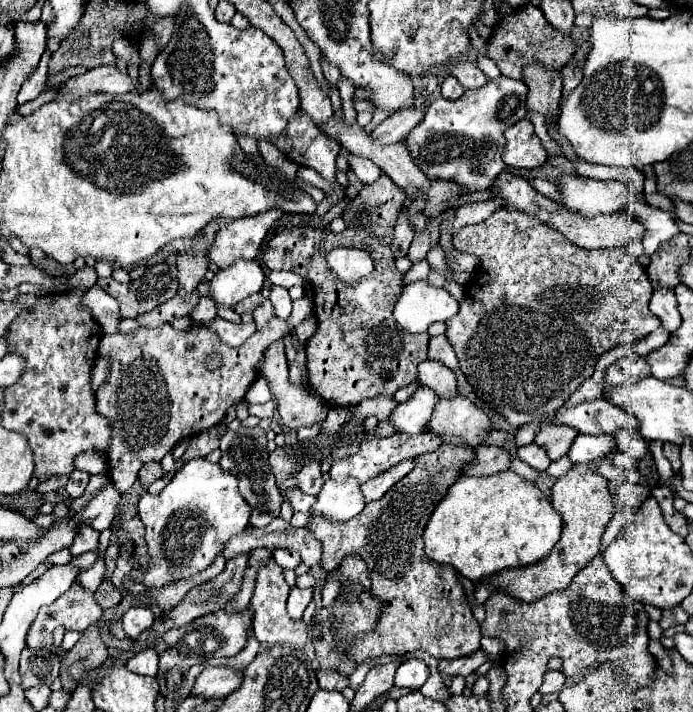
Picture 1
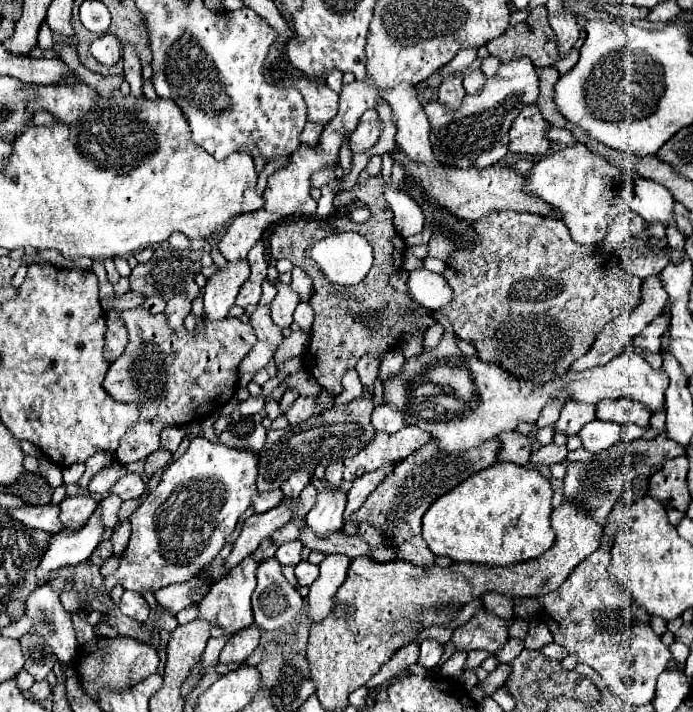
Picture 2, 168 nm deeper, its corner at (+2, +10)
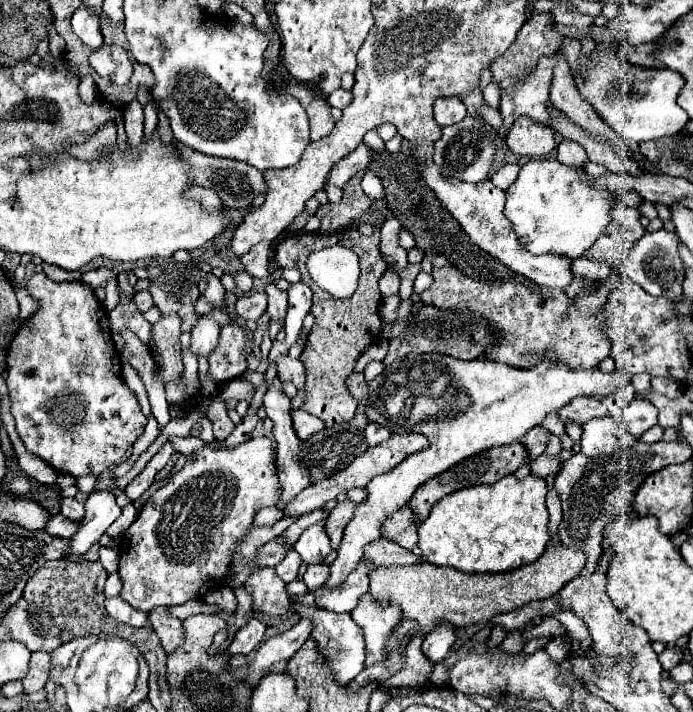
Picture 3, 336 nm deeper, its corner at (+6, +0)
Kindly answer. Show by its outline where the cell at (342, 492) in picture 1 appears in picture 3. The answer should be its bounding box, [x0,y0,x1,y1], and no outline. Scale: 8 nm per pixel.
[293,523,331,565]

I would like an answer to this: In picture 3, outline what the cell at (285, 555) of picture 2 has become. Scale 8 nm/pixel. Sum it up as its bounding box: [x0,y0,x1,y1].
[275,551,301,583]

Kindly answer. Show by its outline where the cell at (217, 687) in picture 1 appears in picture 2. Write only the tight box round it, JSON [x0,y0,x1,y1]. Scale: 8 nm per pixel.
[219,625,259,665]

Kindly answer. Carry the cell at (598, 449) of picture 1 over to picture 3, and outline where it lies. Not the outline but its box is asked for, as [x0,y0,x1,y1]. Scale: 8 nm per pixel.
[581,417,635,457]

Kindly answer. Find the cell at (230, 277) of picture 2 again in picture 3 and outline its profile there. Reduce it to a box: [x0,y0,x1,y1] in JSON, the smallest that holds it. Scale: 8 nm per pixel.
[189,315,221,357]

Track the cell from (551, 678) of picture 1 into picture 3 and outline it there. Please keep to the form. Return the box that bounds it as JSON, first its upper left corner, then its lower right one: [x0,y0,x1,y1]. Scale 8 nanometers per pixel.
[545,635,571,661]

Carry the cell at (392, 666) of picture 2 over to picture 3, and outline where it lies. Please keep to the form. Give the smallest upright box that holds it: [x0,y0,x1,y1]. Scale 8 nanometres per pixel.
[383,635,435,687]

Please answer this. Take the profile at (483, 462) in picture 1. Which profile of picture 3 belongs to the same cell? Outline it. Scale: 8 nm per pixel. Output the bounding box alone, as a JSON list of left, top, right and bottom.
[521,425,551,459]

